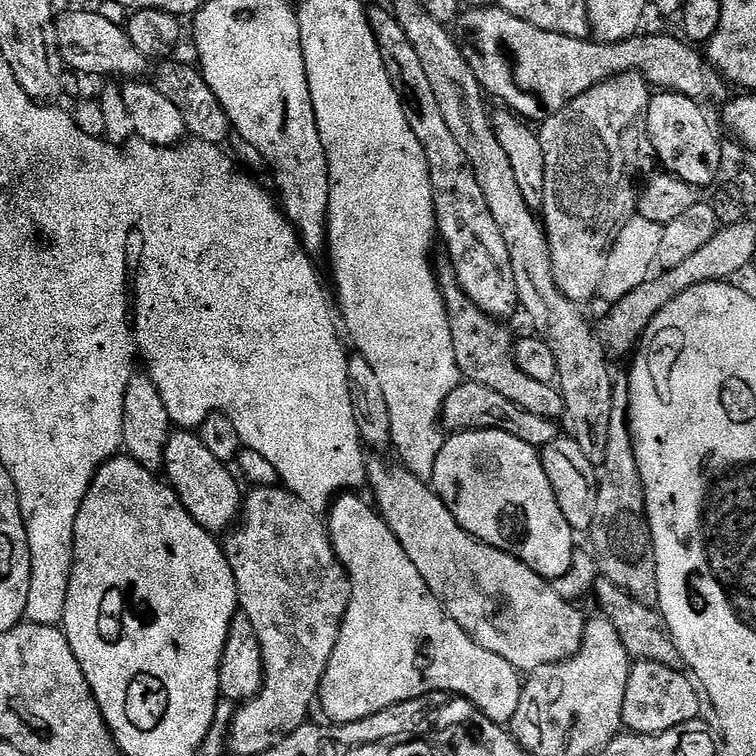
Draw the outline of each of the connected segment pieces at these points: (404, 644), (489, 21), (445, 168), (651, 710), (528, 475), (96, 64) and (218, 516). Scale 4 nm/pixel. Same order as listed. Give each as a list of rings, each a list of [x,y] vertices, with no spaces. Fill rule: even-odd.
[[[341,494],[332,501],[326,516],[328,536],[336,556],[352,580],[352,597],[340,627],[334,654],[330,654],[326,674],[322,674],[318,708],[332,719],[329,721],[333,725],[349,724],[393,708],[398,702],[410,702],[419,696],[429,696],[432,692],[450,692],[474,702],[474,706],[478,706],[478,710],[482,710],[482,714],[486,714],[486,718],[494,723],[511,725],[514,710],[518,710],[521,673],[510,666],[506,658],[498,658],[498,654],[474,642],[474,638],[470,638],[470,634],[466,634],[466,630],[454,622],[430,586],[426,586],[426,578],[422,578],[414,562],[410,562],[410,554],[402,550],[394,530],[390,530],[390,526],[369,501],[368,504],[360,494]]]
[[[498,6],[461,11],[460,18],[454,25],[454,32],[461,50],[464,51],[466,62],[470,62],[470,70],[474,70],[485,93],[489,97],[497,96],[503,107],[511,108],[517,116],[529,122],[549,120],[554,114],[558,114],[558,110],[574,102],[574,98],[586,94],[594,86],[623,72],[641,73],[653,89],[677,92],[697,102],[725,99],[726,81],[719,70],[709,62],[703,51],[695,52],[692,49],[695,47],[679,35],[676,37],[637,34],[617,44],[601,44],[592,38],[579,40],[562,34],[550,34],[550,30],[538,30],[538,26],[530,26],[530,22],[514,18],[514,14]]]
[[[384,8],[367,9],[368,21],[372,32],[376,35],[378,50],[382,54],[382,62],[390,74],[390,82],[394,82],[394,90],[398,90],[400,101],[406,110],[406,122],[410,122],[410,130],[414,130],[414,138],[422,142],[422,150],[428,159],[430,182],[434,194],[434,210],[436,211],[436,226],[439,239],[444,240],[444,248],[448,251],[447,263],[456,271],[456,281],[462,286],[466,298],[478,306],[487,316],[504,322],[518,312],[520,299],[518,286],[514,283],[514,266],[510,266],[510,250],[506,250],[506,242],[502,238],[502,230],[498,230],[498,222],[494,222],[494,214],[490,214],[490,206],[486,206],[486,194],[482,194],[482,186],[478,186],[478,174],[474,174],[474,166],[470,166],[470,158],[462,151],[462,146],[454,139],[454,134],[446,126],[446,118],[438,107],[438,97],[430,86],[426,70],[422,66],[418,54],[410,38],[406,38],[406,30],[396,21],[395,15]]]
[[[637,660],[633,663],[626,686],[626,702],[622,702],[623,727],[629,733],[638,736],[660,736],[666,730],[682,726],[701,715],[701,693],[697,685],[682,673],[680,668],[662,666],[658,662]]]
[[[502,430],[457,432],[445,439],[438,462],[434,462],[430,484],[450,514],[454,514],[458,526],[475,540],[518,558],[549,582],[562,578],[570,570],[572,555],[578,549],[577,537],[558,506],[558,498],[554,498],[554,486],[550,486],[550,478],[546,478],[539,451],[534,446],[526,446],[526,442]]]
[[[68,12],[56,21],[58,50],[65,65],[72,72],[88,76],[108,76],[104,78],[144,78],[150,72],[150,61],[130,42],[127,31],[120,28],[108,16],[100,12]]]
[[[176,430],[168,437],[164,447],[163,475],[178,494],[182,506],[186,506],[190,518],[213,534],[227,533],[242,515],[241,481],[228,471],[229,465],[218,462],[218,458],[214,458],[214,454],[202,446],[195,431]]]

